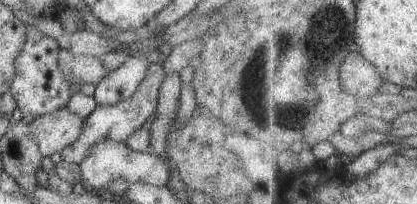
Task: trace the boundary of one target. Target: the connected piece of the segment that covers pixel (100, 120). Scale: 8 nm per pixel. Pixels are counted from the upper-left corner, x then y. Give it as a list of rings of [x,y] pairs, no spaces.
[[[151,62],[143,81],[140,81],[139,87],[137,87],[131,97],[113,105],[97,104],[93,112],[84,119],[81,135],[71,145],[62,149],[63,159],[66,162],[78,165],[87,155],[90,147],[100,139],[111,138],[118,142],[127,141],[136,129],[139,129],[143,124],[147,124],[147,117],[151,117],[156,112],[158,91],[166,73],[167,71],[162,64]]]

